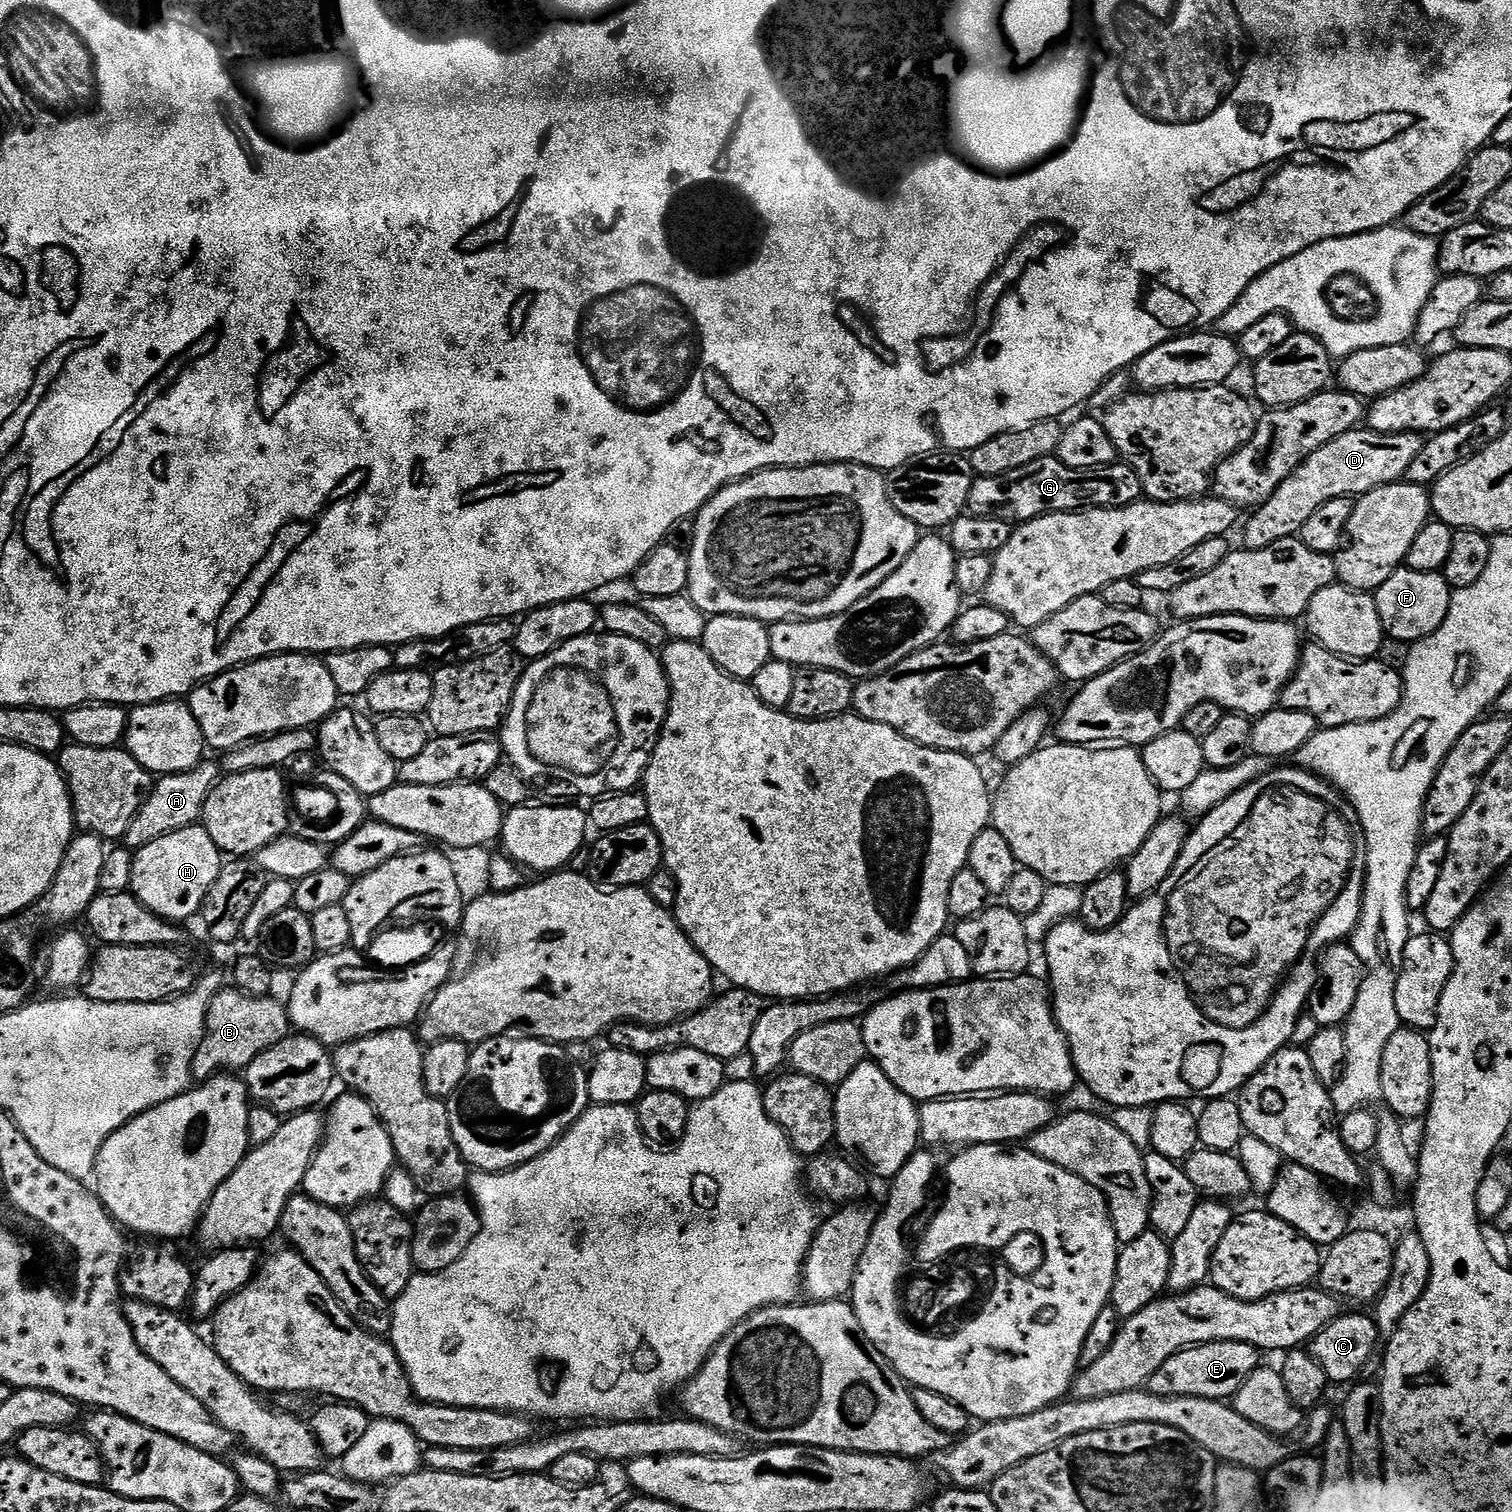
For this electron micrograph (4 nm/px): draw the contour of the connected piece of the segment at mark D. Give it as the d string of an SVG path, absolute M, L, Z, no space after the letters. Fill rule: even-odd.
M1353 430L1326 442L1310 458L1306 458L1270 494L1270 498L1251 513L1244 524L1243 547L1249 552L1266 550L1274 542L1299 537L1302 526L1314 515L1318 506L1326 506L1334 498L1359 498L1384 484L1403 481L1408 475L1410 462L1418 458L1425 437L1418 432L1374 432Z

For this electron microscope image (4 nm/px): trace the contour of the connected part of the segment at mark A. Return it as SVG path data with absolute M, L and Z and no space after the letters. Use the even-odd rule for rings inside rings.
M205 758L198 766L194 766L194 770L159 777L153 783L152 792L146 797L142 807L134 814L123 838L123 847L135 850L166 834L174 834L174 830L186 830L199 825L204 815L206 798L221 776L219 763L215 759Z

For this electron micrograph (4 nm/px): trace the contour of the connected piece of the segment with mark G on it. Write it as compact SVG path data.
M1047 456L1038 458L1038 462L1018 466L1018 470L1010 470L1010 474L976 476L970 486L967 511L973 516L993 516L1019 526L1028 520L1036 520L1039 516L1049 516L1052 512L1078 512L1089 508L1125 508L1128 504L1137 503L1141 499L1143 490L1138 474L1134 474L1129 464L1117 462L1101 468L1071 468L1061 460L1057 460L1055 456Z

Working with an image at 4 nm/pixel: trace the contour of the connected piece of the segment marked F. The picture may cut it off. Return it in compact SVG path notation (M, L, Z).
M1407 566L1397 568L1374 593L1385 637L1415 642L1434 634L1450 610L1453 591L1440 572L1419 572Z

